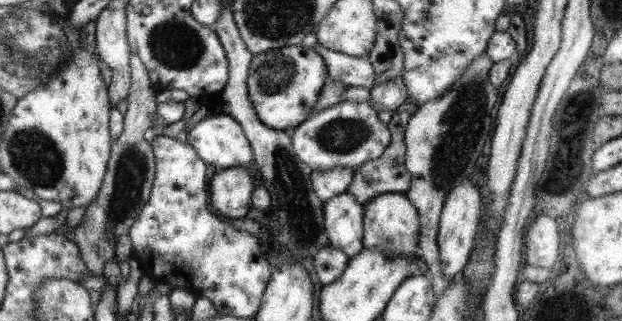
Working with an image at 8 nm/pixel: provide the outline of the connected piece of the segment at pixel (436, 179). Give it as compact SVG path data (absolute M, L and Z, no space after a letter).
M485 51L461 71L459 78L445 94L431 99L409 117L404 132L404 165L410 174L409 188L404 195L416 208L419 216L420 257L431 273L431 289L435 298L443 294L451 279L439 269L436 234L438 220L447 193L471 177L475 162L491 132L491 110L497 102L497 89L489 82L491 59Z

